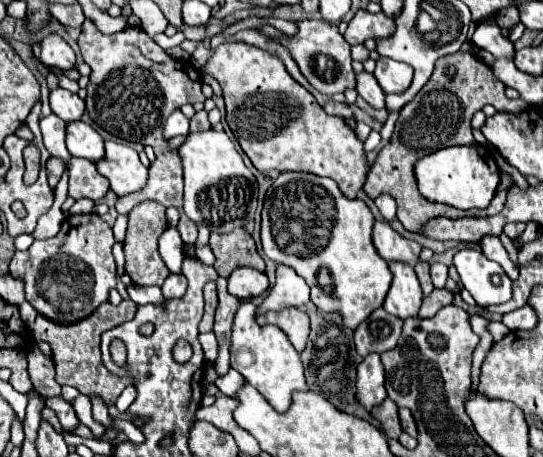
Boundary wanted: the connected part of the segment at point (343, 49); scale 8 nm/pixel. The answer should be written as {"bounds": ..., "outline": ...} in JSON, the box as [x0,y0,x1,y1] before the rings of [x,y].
{"bounds":[279,19,355,95],"outline":[[[305,19],[297,23],[299,31],[291,39],[279,39],[287,45],[289,53],[297,61],[305,79],[325,95],[343,93],[345,89],[355,89],[355,73],[351,67],[351,45],[343,39],[337,25],[327,23],[323,19]]]}

